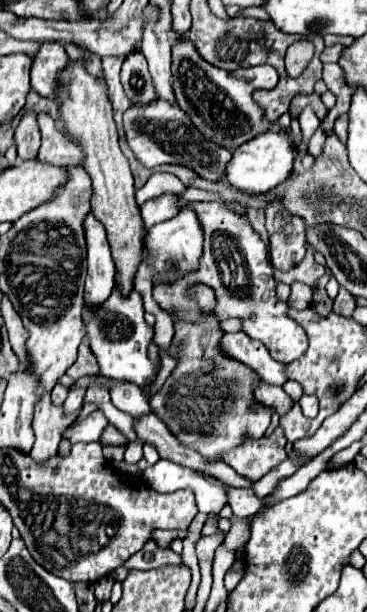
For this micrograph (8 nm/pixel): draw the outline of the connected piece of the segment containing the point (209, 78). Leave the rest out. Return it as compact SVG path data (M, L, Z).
M175 38L171 46L173 62L173 92L177 98L179 108L191 118L191 122L197 126L197 130L211 142L235 150L235 146L241 146L243 142L255 138L257 134L265 132L269 128L269 122L263 118L263 110L253 102L251 92L257 88L273 88L277 78L277 70L273 66L261 64L253 66L253 78L237 78L229 74L227 70L219 70L217 66L211 66L207 60L199 58L199 52L195 50L195 44L189 38Z

